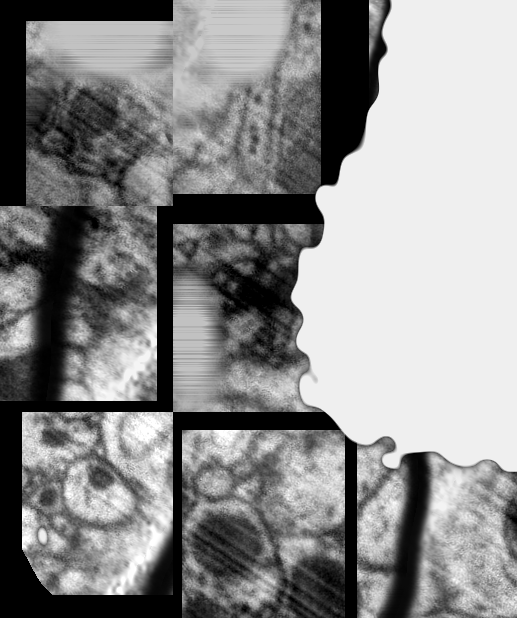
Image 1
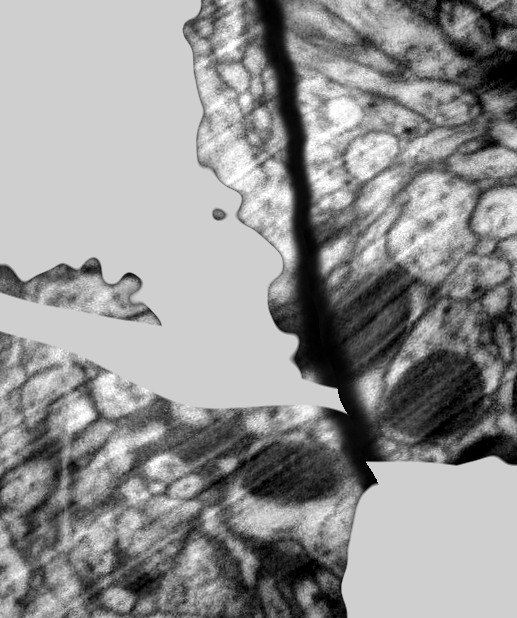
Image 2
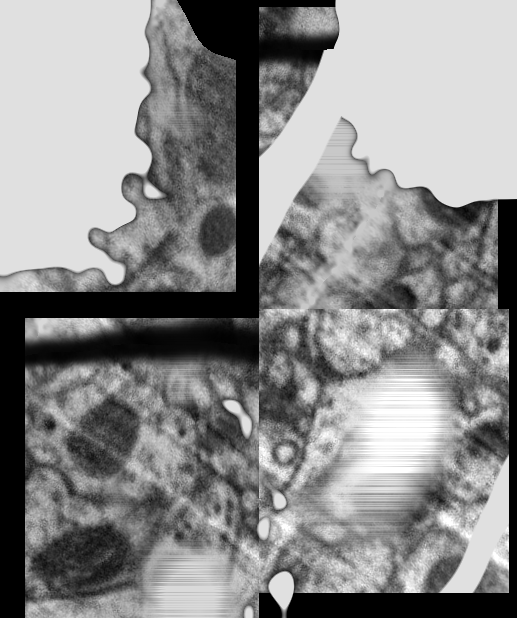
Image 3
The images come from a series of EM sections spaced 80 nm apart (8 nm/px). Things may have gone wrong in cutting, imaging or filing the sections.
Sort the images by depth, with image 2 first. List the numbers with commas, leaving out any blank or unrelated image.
2, 1, 3

